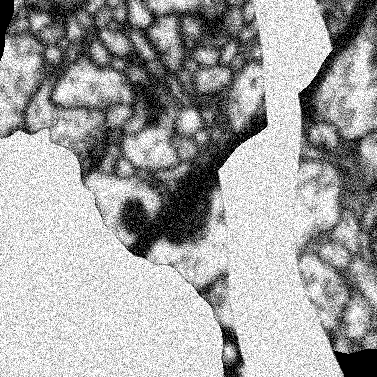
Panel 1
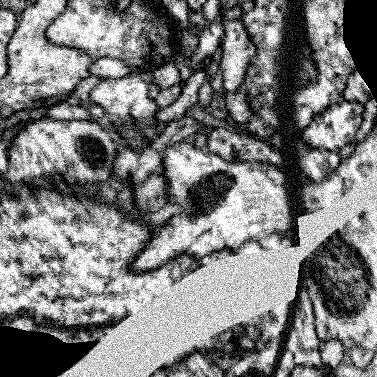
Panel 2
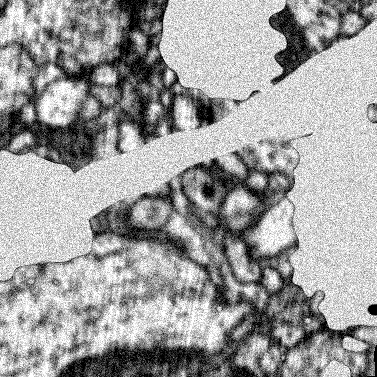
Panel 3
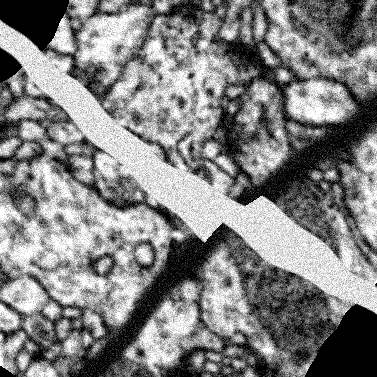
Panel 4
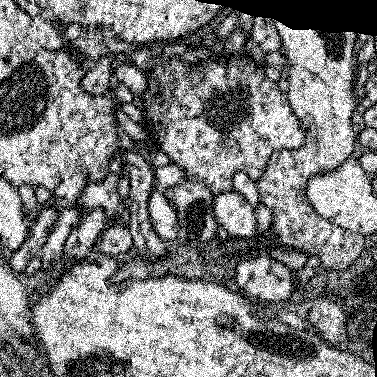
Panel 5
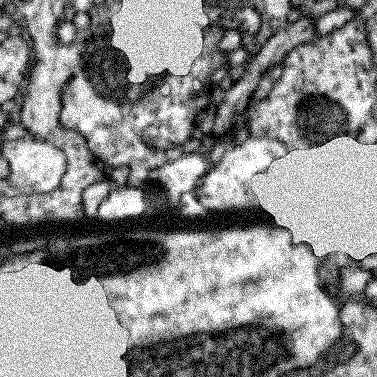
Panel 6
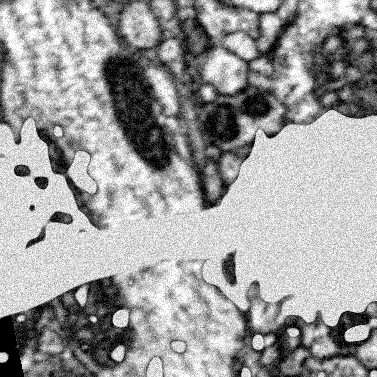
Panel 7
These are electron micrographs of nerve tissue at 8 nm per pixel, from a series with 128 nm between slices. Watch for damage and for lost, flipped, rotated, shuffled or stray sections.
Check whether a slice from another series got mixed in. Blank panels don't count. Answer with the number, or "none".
4

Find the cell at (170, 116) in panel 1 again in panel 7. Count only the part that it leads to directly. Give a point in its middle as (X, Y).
(227, 74)

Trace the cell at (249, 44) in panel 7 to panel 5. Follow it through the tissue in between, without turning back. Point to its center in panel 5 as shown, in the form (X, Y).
(264, 220)

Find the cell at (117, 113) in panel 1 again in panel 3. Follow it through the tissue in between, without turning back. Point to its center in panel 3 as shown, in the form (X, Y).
(48, 73)

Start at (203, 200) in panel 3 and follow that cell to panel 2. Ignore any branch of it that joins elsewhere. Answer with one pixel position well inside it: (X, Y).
(233, 147)

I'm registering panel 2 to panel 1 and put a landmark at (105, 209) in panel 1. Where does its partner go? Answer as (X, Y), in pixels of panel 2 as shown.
(55, 139)

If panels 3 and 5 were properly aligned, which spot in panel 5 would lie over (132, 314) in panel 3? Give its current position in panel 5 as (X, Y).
(170, 371)

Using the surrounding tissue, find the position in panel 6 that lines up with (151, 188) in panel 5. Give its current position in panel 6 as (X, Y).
(188, 162)

